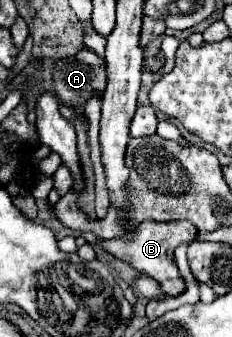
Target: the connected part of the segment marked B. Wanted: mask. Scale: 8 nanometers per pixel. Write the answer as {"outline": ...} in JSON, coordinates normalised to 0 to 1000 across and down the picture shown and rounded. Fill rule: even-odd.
{"outline":[[[612,656],[603,674],[586,674],[586,697],[569,697],[569,685],[552,691],[552,709],[509,703],[509,709],[422,709],[422,733],[440,733],[448,745],[483,751],[491,763],[569,780],[578,798],[638,810],[647,822],[664,822],[707,869],[724,875],[776,875],[802,858],[802,840],[784,828],[784,816],[767,810],[767,792],[750,780],[750,739],[793,721],[819,715],[845,697],[845,674],[819,656],[741,656],[741,662],[681,662],[681,656]]]}

